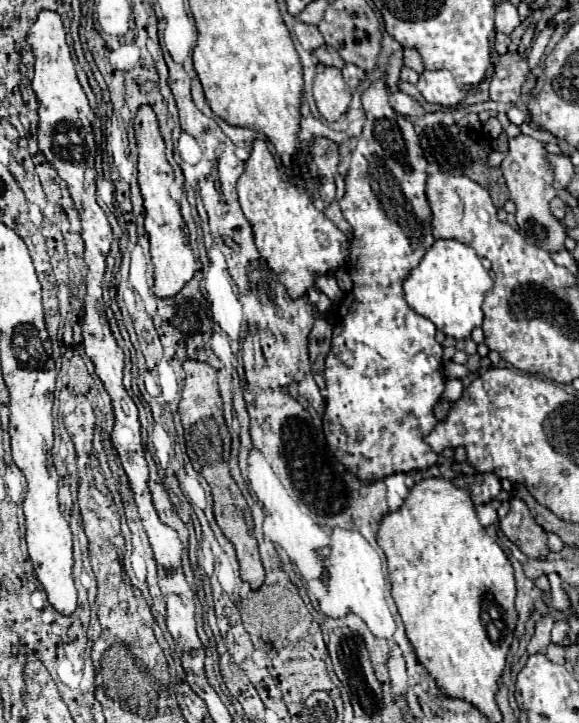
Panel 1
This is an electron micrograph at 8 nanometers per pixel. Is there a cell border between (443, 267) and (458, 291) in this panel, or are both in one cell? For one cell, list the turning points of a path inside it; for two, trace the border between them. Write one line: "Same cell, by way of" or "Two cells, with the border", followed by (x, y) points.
Same cell, by way of (450, 281)

